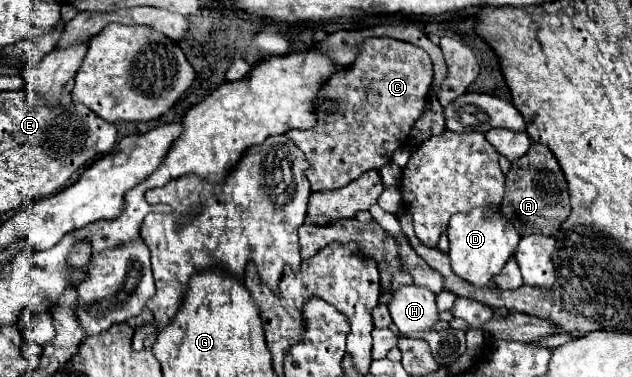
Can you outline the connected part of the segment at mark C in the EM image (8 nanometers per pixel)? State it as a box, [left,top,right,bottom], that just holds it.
[285,38,433,192]

